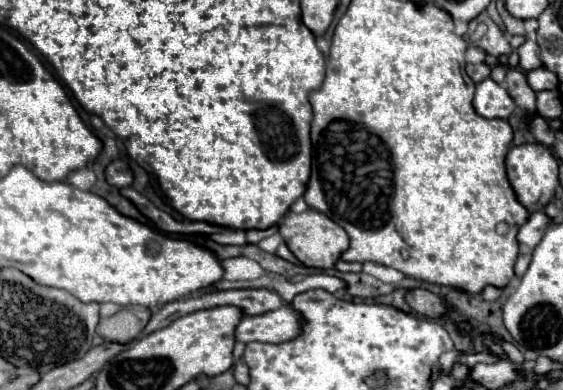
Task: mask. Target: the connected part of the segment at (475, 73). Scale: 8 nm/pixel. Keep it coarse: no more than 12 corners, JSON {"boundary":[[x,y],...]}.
{"boundary":[[486,63],[468,65],[466,73],[474,83],[490,77]]}

